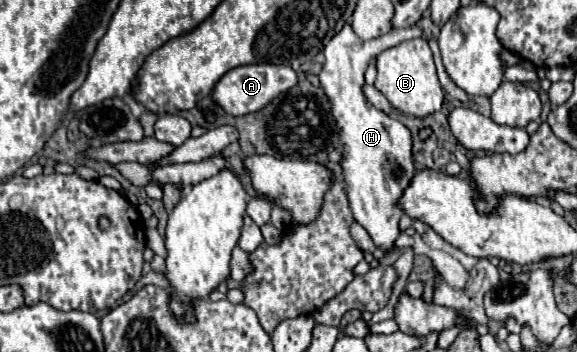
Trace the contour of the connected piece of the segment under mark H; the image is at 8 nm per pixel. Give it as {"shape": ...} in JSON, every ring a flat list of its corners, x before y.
{"shape":[[346,24,326,44,326,48,324,48,326,62,324,62,324,68,322,68,320,76,318,76,320,78,320,86,322,86,324,94,328,96,332,116,336,118,336,132,338,132,338,138,340,138,340,144,342,144,342,162,340,162,340,166,342,166,342,172,344,172,346,196,348,196,348,204,350,204,354,222,358,222,362,228,366,228,366,232,372,236,374,244,382,246,386,252,394,248,394,240,400,234,398,220,400,220,400,216,404,212,400,210,398,202,400,202,404,190,408,188,408,182,412,182,412,178,416,174,416,166,414,166,414,160,412,160,412,134,410,134,410,130,400,120,390,118,388,114,384,114,382,110,374,108,368,102,368,98,364,94,364,72,366,72,368,64,380,52,384,52,386,48,392,48,392,46,404,42,404,40,418,38,418,36,422,36,420,26,410,26,406,30,392,30,384,38,374,38,370,42,364,42,364,40,356,38,352,26]]}

